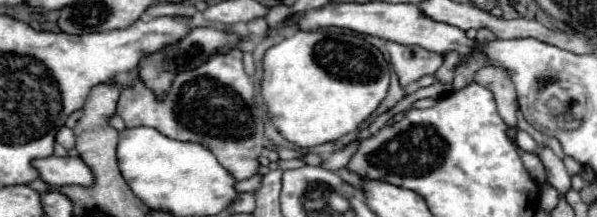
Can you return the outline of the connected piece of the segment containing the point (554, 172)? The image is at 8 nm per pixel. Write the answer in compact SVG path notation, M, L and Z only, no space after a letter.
M543 147L543 149L537 149L537 155L541 157L545 169L547 169L547 181L561 193L565 195L569 189L571 189L571 175L567 173L563 161L549 149L549 147Z

